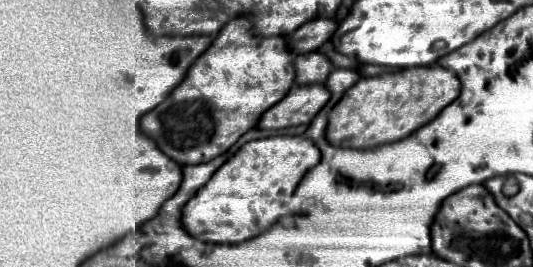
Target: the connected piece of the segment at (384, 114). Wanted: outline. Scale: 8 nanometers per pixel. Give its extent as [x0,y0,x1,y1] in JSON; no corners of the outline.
[325,66,459,148]

